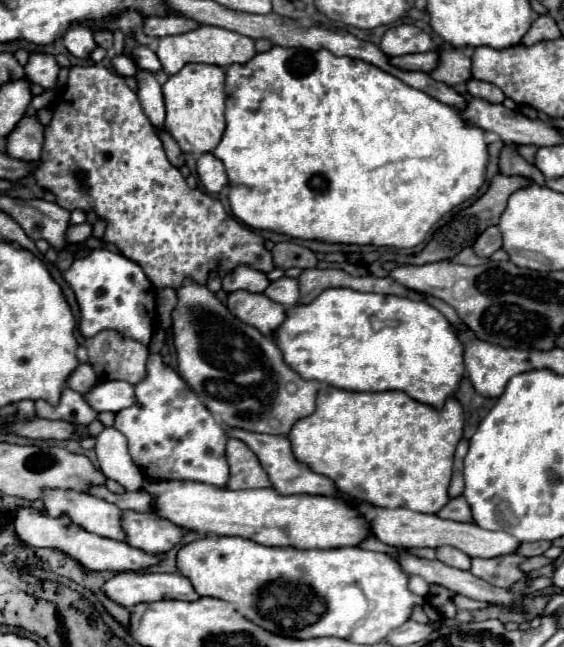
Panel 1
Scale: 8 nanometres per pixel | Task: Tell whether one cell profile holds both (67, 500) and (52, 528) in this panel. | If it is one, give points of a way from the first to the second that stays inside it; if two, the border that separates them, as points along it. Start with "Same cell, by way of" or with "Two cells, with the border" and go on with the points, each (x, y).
Two cells, with the border (48, 514), (54, 518), (67, 516), (71, 523), (89, 533), (95, 533), (95, 535), (114, 539), (115, 541), (126, 542)

